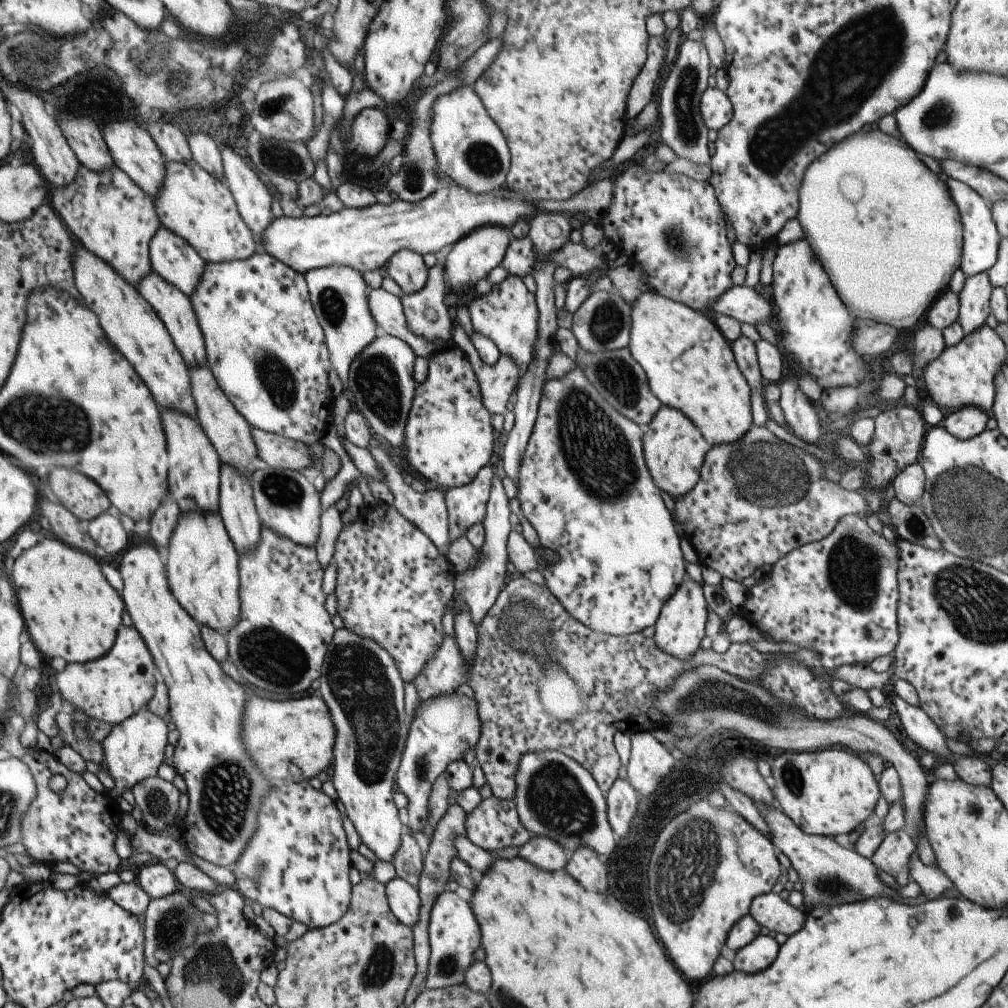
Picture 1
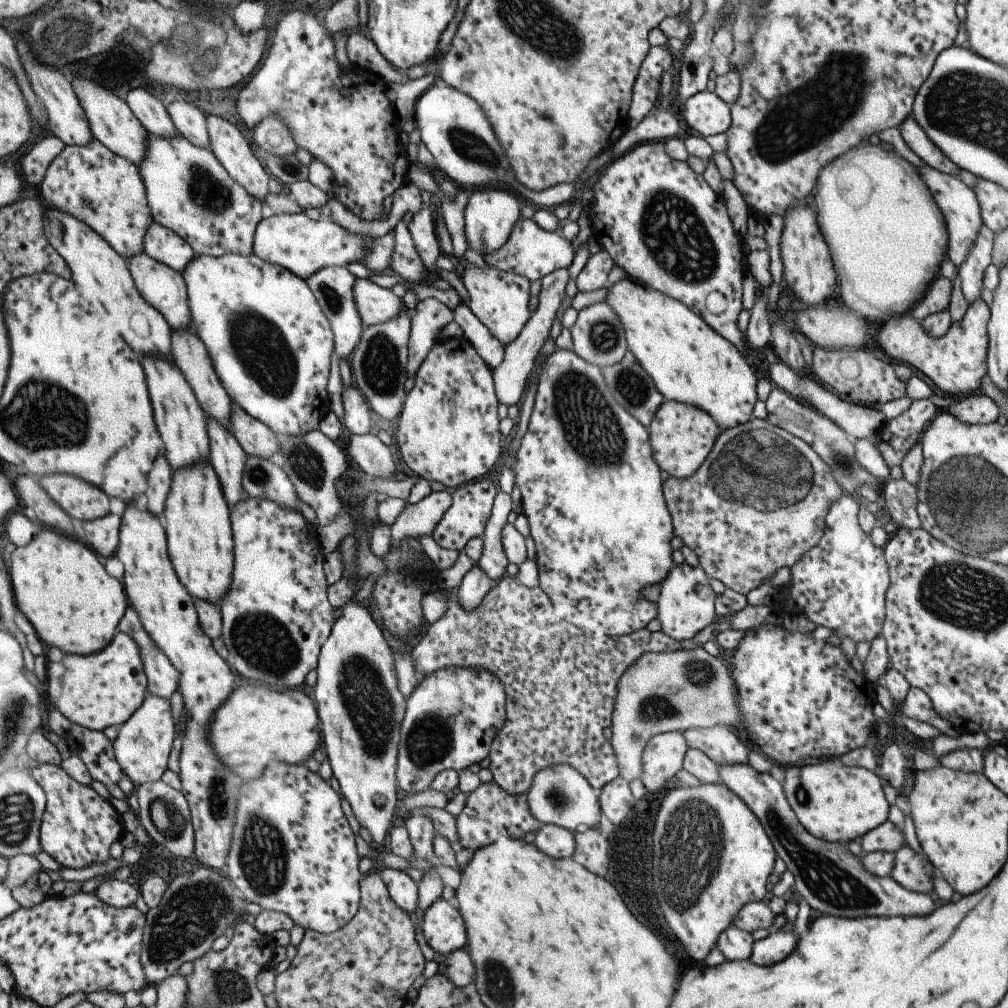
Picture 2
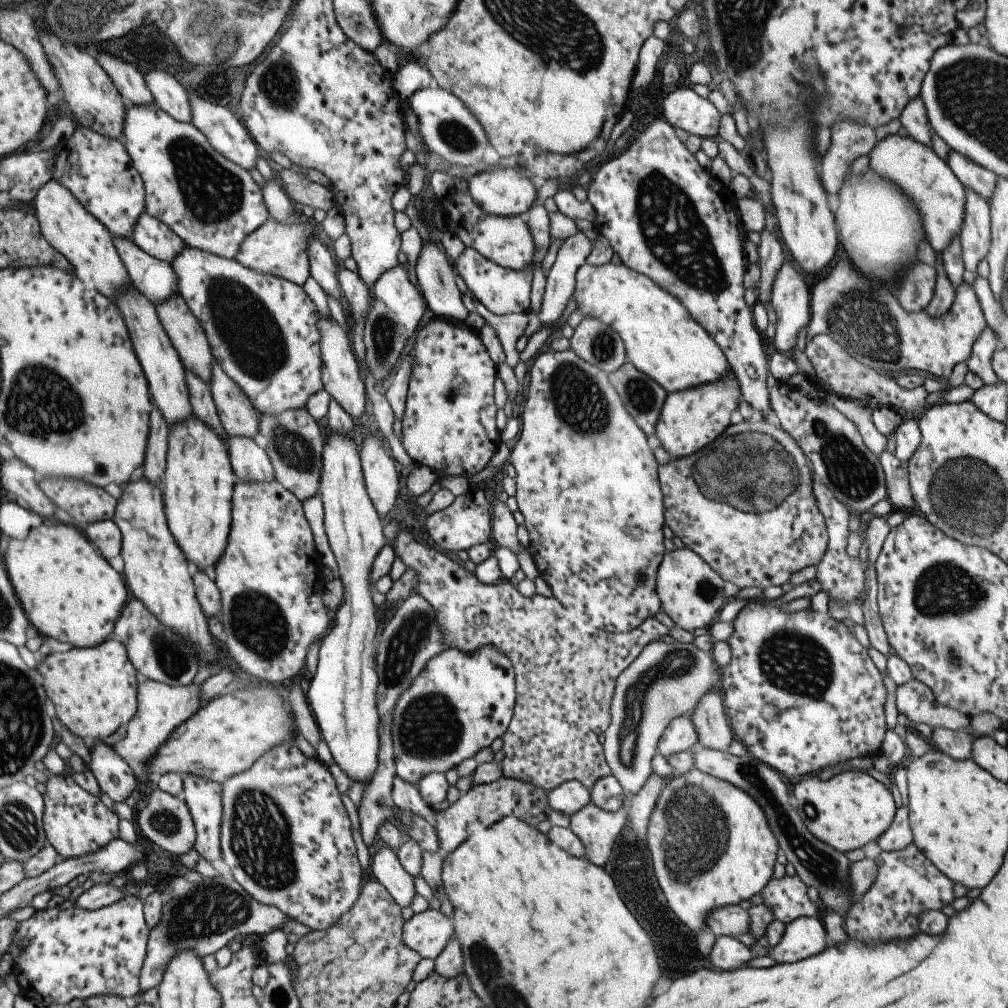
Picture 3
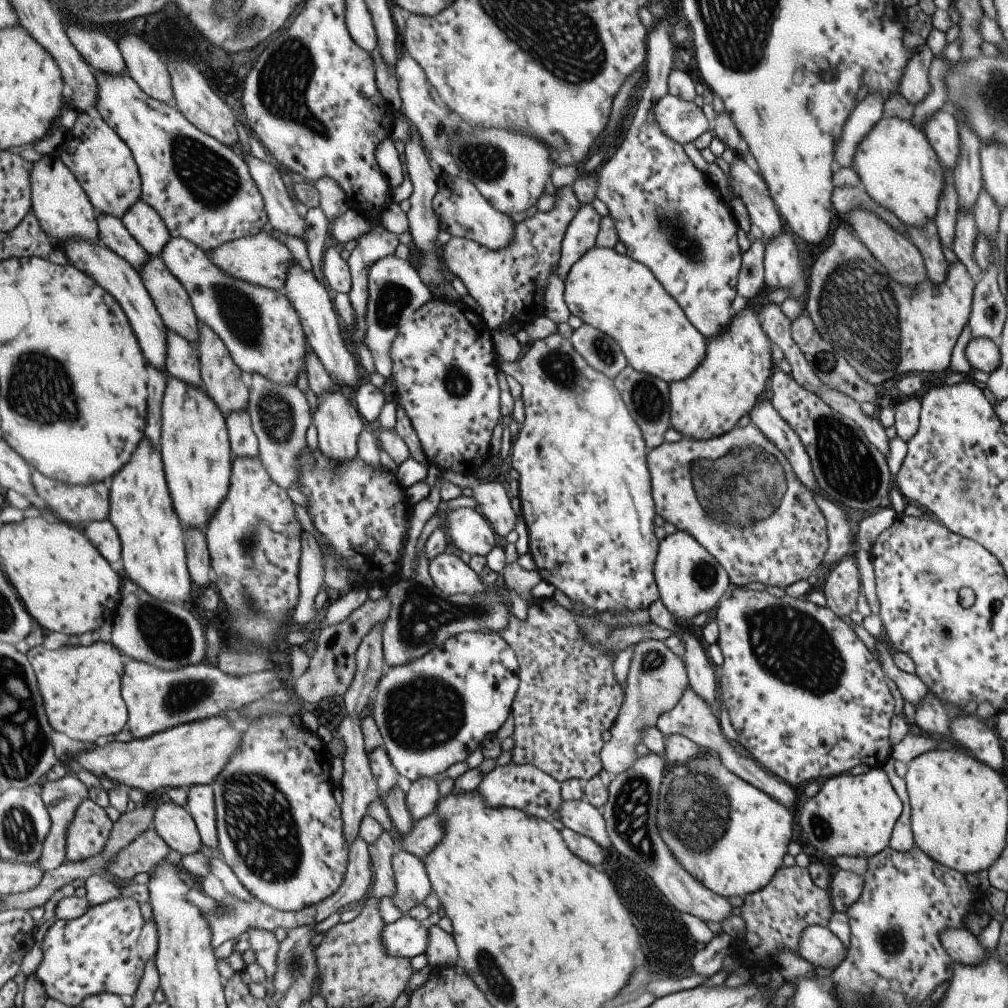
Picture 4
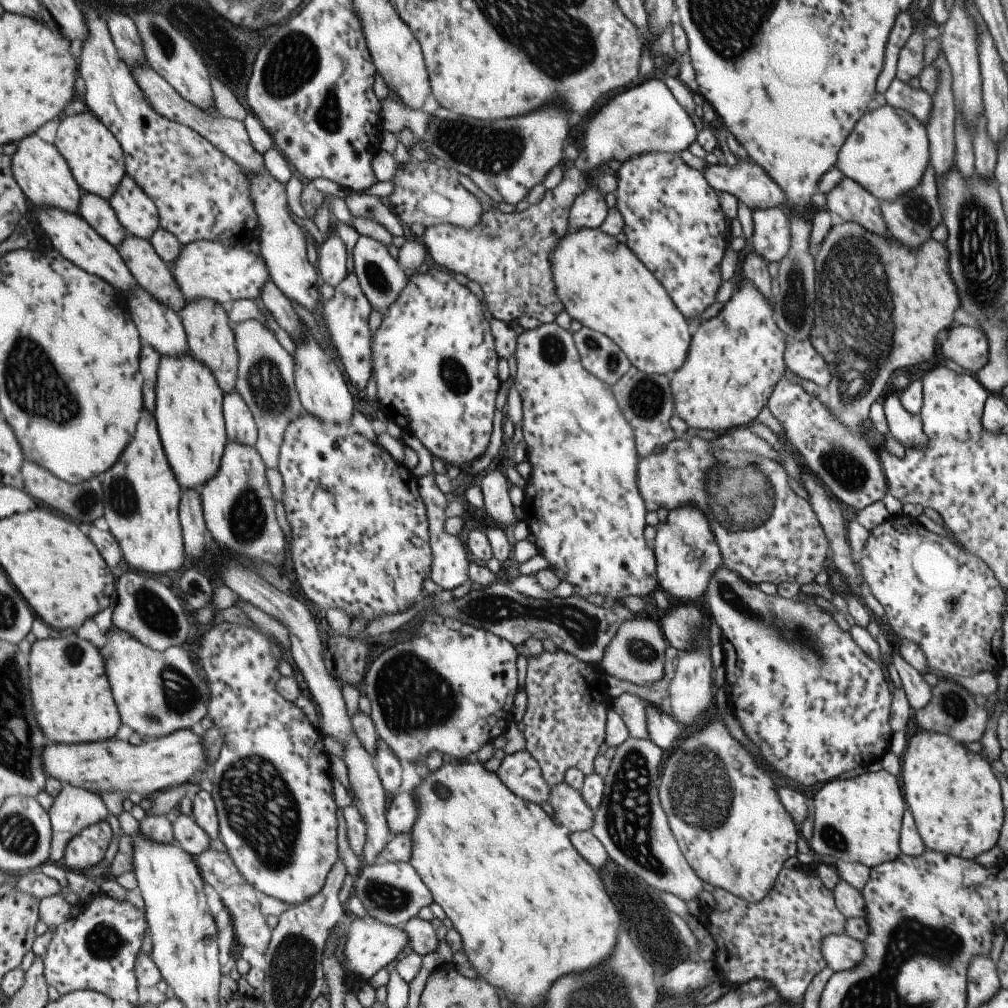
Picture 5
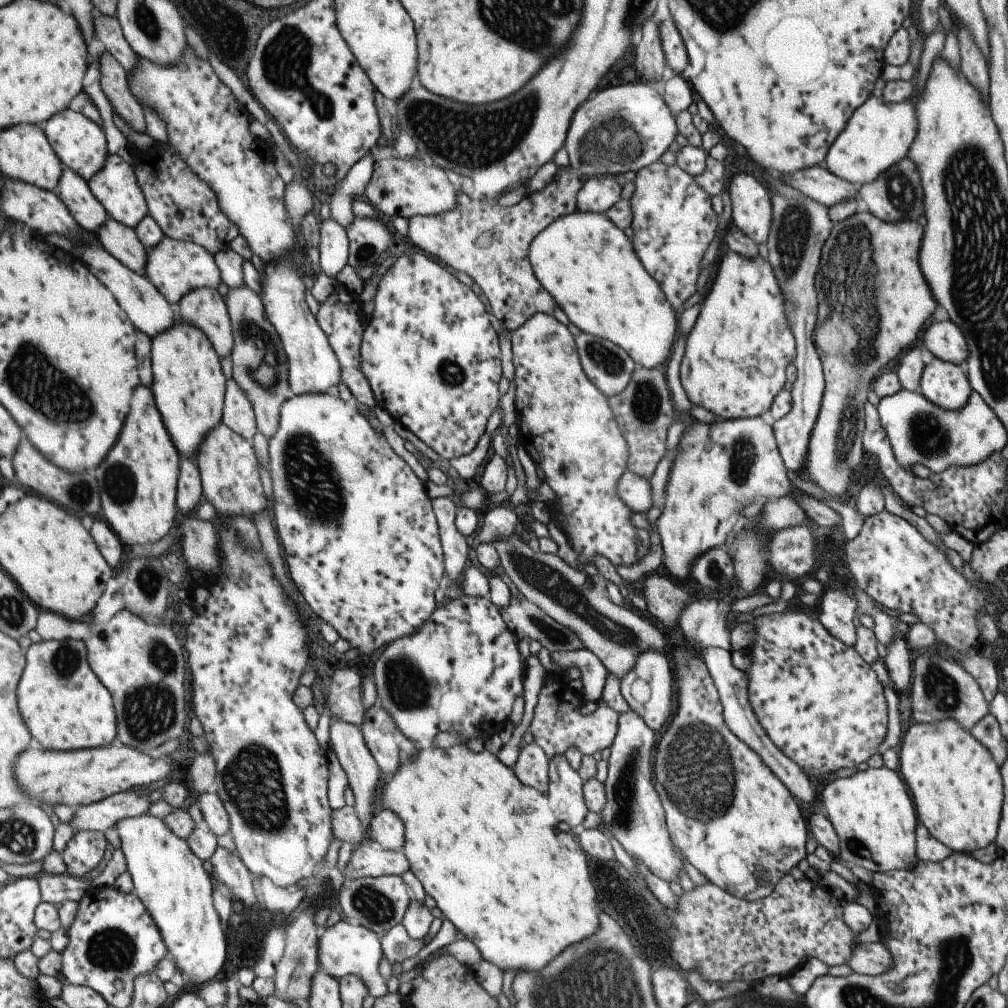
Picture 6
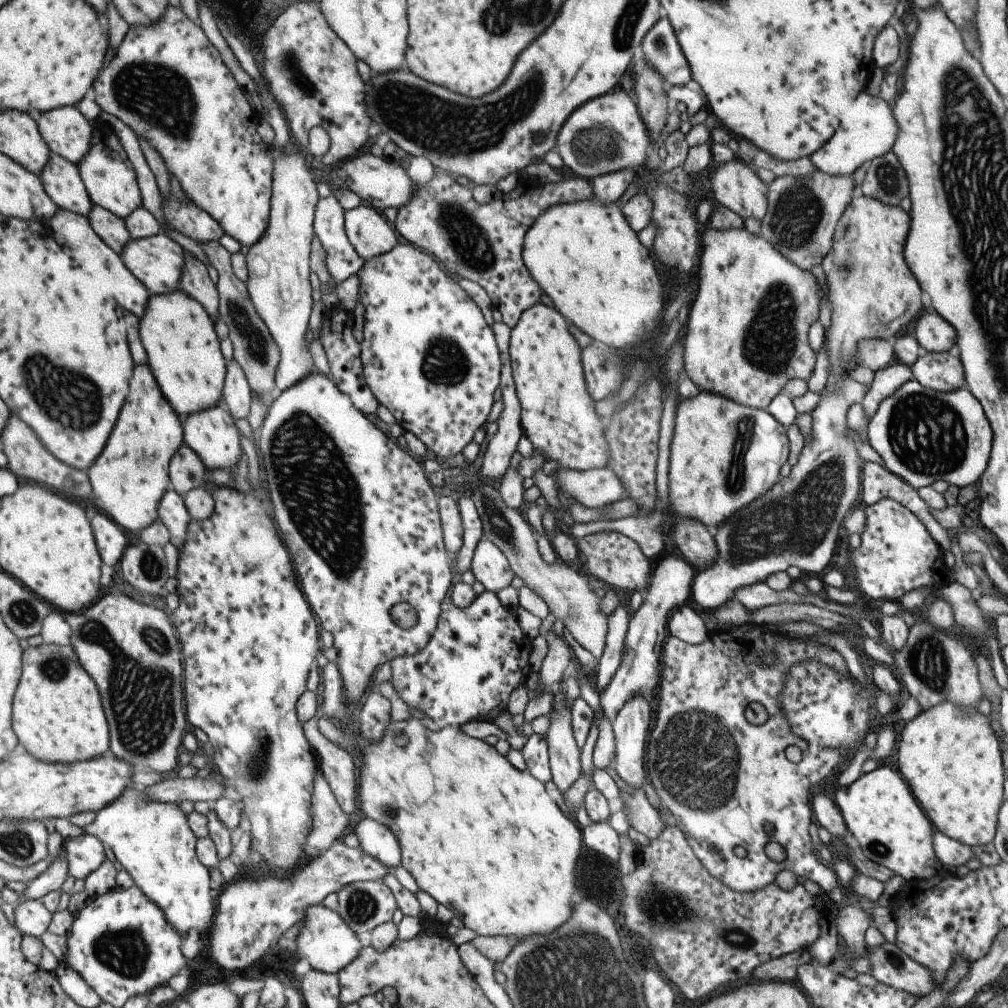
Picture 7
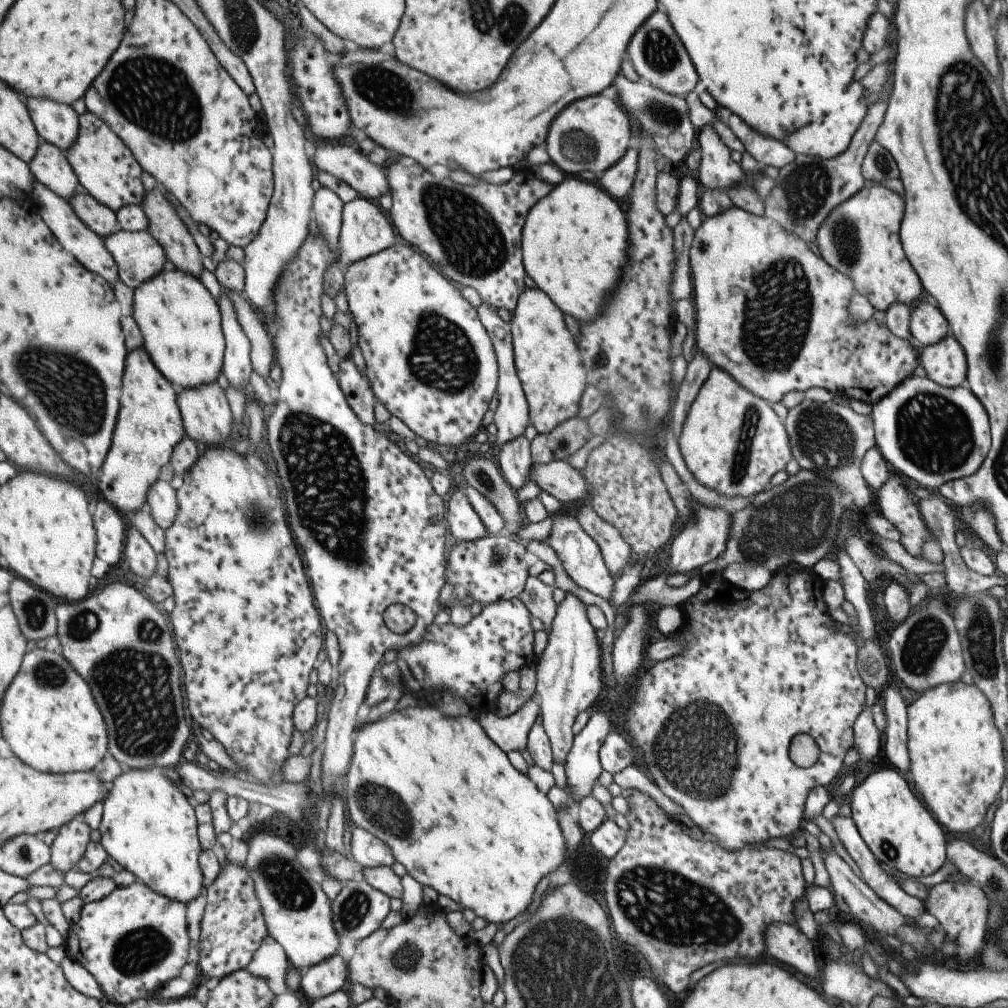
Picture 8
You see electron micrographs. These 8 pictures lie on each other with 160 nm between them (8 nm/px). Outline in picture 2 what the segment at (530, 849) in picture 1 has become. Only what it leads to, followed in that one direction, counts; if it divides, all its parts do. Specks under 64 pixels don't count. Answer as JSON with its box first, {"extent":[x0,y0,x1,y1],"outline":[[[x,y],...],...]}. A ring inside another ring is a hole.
{"extent":[533,824,574,859],"outline":[[[542,824],[535,832],[533,844],[543,854],[562,859],[574,853],[574,838],[571,831],[556,824]]]}

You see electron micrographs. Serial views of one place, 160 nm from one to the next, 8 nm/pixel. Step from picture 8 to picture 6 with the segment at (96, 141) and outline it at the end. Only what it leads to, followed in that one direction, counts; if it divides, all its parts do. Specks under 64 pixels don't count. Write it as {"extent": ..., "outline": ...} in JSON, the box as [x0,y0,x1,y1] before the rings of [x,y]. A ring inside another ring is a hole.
{"extent":[88,154,149,229],"outline":[[[108,154],[105,166],[88,183],[93,194],[104,204],[109,216],[125,223],[125,226],[135,229],[145,217],[149,216],[148,199],[141,188],[134,164],[125,162],[121,156]]]}

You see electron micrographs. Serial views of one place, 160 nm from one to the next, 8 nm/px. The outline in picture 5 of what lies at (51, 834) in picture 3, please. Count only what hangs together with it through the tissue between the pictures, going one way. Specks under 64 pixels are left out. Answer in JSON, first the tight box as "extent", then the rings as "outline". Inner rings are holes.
{"extent":[62,821,116,873],"outline":[[[107,821],[87,827],[66,846],[62,866],[82,873],[83,870],[99,865],[103,862],[105,852],[111,846],[111,840],[116,833],[115,825]]]}

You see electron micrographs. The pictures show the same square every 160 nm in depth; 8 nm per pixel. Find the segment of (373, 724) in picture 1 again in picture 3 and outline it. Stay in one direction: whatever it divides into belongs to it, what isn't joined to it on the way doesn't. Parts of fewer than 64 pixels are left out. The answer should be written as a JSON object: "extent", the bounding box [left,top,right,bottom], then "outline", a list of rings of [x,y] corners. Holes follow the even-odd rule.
{"extent":[306,429,393,785],"outline":[[[324,429],[325,440],[322,444],[322,449],[320,452],[320,475],[318,480],[318,492],[317,494],[320,496],[322,500],[322,523],[324,526],[324,531],[328,540],[328,545],[330,546],[331,552],[333,553],[336,565],[338,566],[339,576],[341,578],[341,584],[345,589],[343,598],[335,610],[335,624],[333,624],[333,628],[329,630],[329,634],[324,636],[317,648],[317,660],[316,660],[316,669],[312,672],[312,678],[309,682],[309,688],[306,693],[306,701],[308,702],[310,711],[312,712],[313,718],[317,723],[320,738],[325,742],[328,746],[329,752],[331,753],[332,759],[334,763],[339,765],[339,768],[343,769],[343,772],[347,775],[347,778],[353,783],[355,780],[362,780],[365,785],[369,782],[375,767],[377,766],[377,757],[376,752],[378,751],[378,736],[377,736],[377,725],[380,723],[382,718],[379,718],[378,712],[376,711],[376,696],[375,689],[378,683],[377,675],[376,675],[376,650],[377,650],[377,632],[379,631],[379,616],[376,611],[376,607],[371,602],[371,592],[374,590],[373,585],[369,586],[369,570],[371,570],[371,563],[374,556],[379,552],[379,549],[383,545],[393,546],[393,543],[385,543],[385,538],[383,538],[383,532],[381,528],[380,518],[376,513],[376,510],[373,508],[372,502],[369,500],[369,497],[366,493],[366,488],[364,485],[362,470],[360,467],[360,458],[358,457],[358,452],[355,449],[355,442],[353,439],[346,434],[338,433],[337,431],[331,431],[328,429]]]}

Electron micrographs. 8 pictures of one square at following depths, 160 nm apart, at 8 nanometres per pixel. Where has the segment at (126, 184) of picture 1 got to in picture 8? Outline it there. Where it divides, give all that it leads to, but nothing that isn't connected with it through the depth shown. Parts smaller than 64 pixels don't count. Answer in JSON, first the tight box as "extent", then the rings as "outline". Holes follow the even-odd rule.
{"extent":[26,98,81,152],"outline":[[[26,98],[33,123],[45,142],[68,152],[81,134],[81,116],[67,104],[47,98]]]}

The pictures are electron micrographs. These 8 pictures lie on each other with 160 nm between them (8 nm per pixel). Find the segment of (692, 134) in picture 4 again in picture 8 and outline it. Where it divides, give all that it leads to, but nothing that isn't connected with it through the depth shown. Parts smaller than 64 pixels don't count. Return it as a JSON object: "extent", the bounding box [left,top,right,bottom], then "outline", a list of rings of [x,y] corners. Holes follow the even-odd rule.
{"extent":[544,96,629,176],"outline":[[[589,96],[571,102],[551,120],[544,143],[549,163],[564,176],[578,176],[583,171],[604,172],[621,160],[628,150],[629,137],[629,120],[623,106],[603,96]]]}

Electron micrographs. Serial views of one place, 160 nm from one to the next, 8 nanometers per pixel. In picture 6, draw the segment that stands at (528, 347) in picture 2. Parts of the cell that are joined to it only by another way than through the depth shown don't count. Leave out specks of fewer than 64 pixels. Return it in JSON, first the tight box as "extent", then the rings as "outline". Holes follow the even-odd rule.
{"extent":[576,175,621,213],"outline":[[[610,175],[583,179],[576,194],[576,210],[590,213],[604,213],[620,198],[621,187]]]}

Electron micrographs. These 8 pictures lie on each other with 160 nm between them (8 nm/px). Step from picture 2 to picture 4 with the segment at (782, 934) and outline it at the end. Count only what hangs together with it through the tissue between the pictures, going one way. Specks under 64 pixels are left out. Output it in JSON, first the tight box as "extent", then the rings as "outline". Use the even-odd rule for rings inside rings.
{"extent":[797,925,846,970],"outline":[[[819,925],[808,926],[798,942],[797,956],[804,958],[814,967],[833,970],[846,955],[846,947],[827,929]]]}

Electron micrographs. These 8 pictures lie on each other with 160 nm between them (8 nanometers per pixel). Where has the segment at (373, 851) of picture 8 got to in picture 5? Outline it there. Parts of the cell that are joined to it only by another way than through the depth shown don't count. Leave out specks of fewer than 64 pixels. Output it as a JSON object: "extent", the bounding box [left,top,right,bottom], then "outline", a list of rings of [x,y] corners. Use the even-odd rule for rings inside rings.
{"extent":[385,792,416,836],"outline":[[[399,792],[386,809],[385,822],[390,836],[409,833],[416,817],[414,793]]]}

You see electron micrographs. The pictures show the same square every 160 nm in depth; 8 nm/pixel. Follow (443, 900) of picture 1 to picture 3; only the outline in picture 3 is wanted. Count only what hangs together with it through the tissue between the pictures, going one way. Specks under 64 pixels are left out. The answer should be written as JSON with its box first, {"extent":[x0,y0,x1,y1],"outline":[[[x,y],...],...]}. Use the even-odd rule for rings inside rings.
{"extent":[400,908,453,960],"outline":[[[428,908],[404,920],[400,937],[422,959],[433,960],[453,934],[450,920],[440,910]]]}

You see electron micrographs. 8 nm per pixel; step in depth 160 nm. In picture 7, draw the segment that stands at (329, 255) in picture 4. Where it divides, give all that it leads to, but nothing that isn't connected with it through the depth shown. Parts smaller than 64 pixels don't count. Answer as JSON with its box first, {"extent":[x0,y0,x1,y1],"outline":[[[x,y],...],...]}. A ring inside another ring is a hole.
{"extent":[312,194,364,287],"outline":[[[331,194],[318,199],[313,214],[312,232],[323,248],[332,287],[356,274],[364,262],[345,237],[344,212],[341,202]]]}

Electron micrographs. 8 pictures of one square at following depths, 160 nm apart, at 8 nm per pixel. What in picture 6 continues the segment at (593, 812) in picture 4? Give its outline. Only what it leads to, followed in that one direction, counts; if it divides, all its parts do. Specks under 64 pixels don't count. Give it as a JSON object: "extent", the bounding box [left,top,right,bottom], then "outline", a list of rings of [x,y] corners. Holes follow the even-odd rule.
{"extent":[545,753,588,827],"outline":[[[564,753],[548,758],[548,787],[545,792],[548,804],[557,821],[570,827],[581,824],[588,811],[582,797],[582,783]]]}

